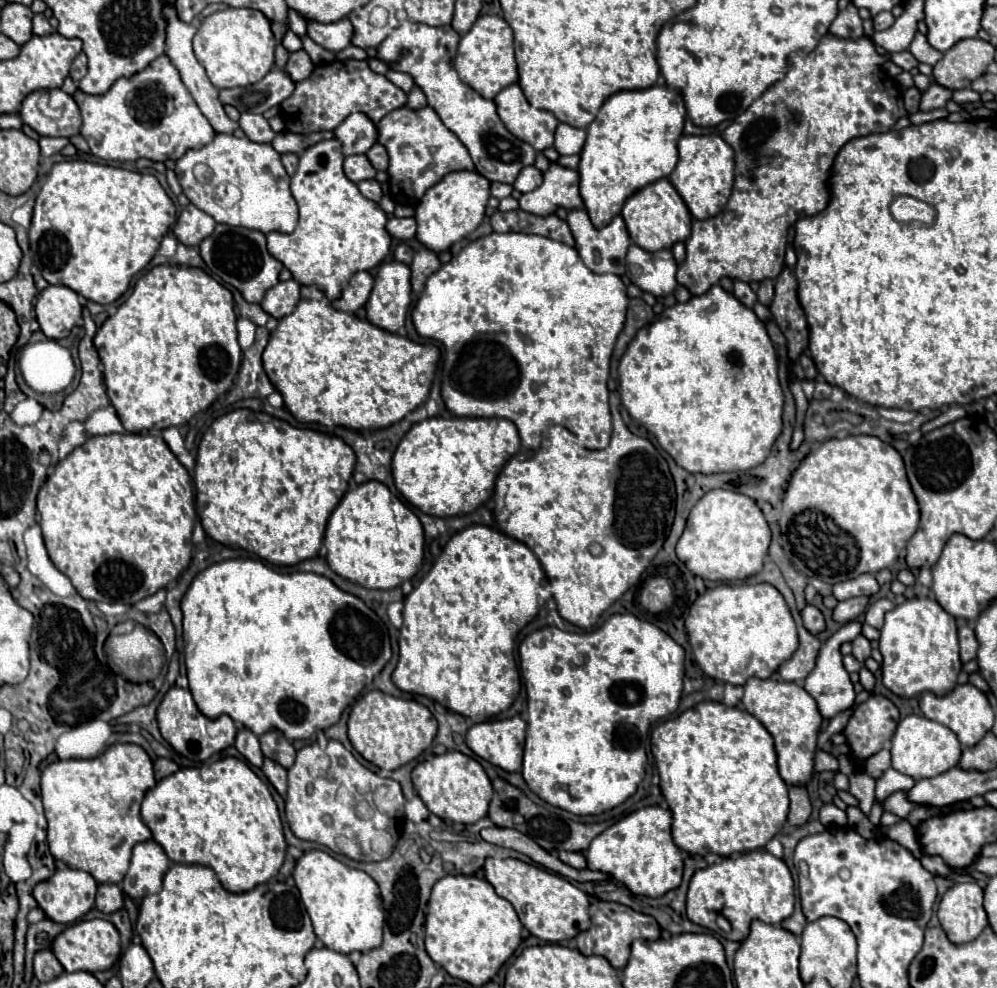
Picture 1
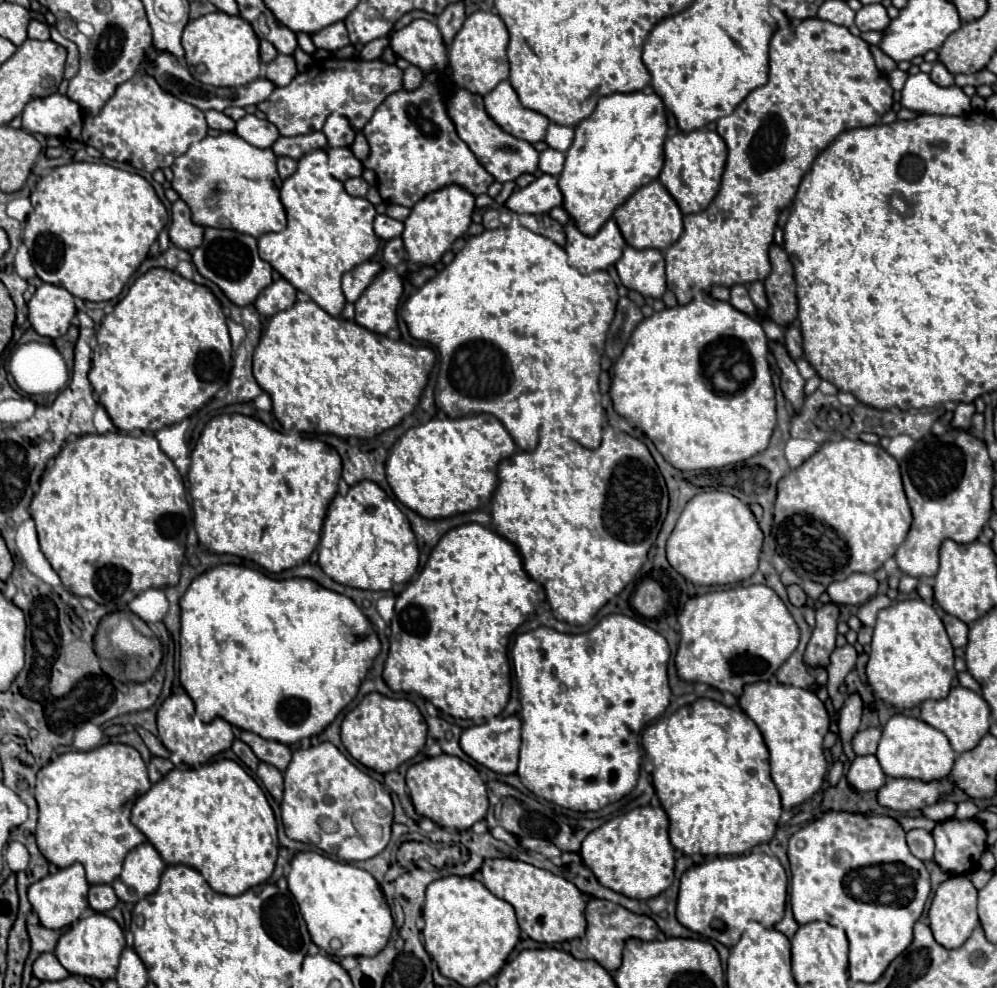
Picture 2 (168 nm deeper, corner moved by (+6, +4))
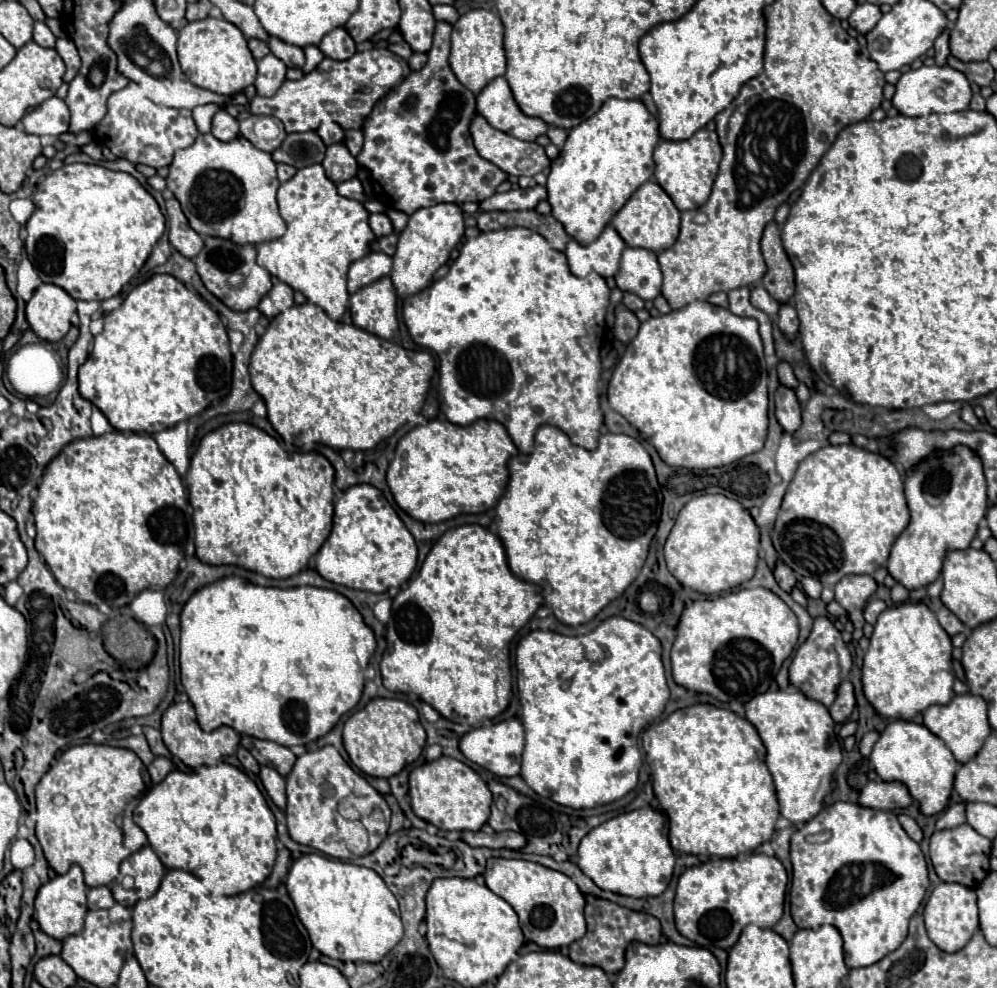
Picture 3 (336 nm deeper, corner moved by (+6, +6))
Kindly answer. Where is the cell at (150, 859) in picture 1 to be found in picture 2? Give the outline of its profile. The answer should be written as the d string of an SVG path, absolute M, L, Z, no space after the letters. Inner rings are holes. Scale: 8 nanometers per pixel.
M143 842L123 862L121 876L113 882L113 890L119 900L135 904L137 900L153 894L157 890L161 872L165 870L165 862L153 844Z

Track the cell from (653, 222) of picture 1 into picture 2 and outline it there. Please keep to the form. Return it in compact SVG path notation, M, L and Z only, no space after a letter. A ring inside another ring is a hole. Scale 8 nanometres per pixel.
M653 180L651 184L641 186L635 194L631 194L613 214L625 242L633 248L657 248L667 250L671 244L675 244L683 232L683 214L673 200L673 196L667 192L667 188Z

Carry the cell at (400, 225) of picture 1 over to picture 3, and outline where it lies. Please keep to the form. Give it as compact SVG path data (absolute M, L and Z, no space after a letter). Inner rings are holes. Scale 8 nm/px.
M371 214L371 216L369 216L369 226L371 226L371 230L373 230L373 234L375 234L377 238L393 232L391 220L389 220L385 214Z

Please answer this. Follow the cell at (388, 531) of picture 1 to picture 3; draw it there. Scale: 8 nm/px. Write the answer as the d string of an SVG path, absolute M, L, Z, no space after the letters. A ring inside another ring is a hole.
M357 484L337 500L333 530L317 552L315 564L317 572L333 584L379 594L411 578L417 566L417 546L385 496L375 486Z

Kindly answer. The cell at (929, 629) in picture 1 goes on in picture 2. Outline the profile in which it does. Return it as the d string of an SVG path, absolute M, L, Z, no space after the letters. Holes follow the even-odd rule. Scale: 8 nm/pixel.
M921 598L899 600L877 614L867 678L883 702L913 708L923 700L941 700L951 690L955 676L953 646L937 610Z

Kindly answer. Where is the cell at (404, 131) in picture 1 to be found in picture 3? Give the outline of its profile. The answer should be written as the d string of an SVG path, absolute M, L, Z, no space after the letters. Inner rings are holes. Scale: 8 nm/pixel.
M437 22L433 46L427 52L429 60L421 70L411 72L403 84L395 86L391 92L387 92L369 118L365 118L363 134L365 144L363 150L357 154L357 164L367 168L373 178L373 190L375 198L385 206L393 208L405 214L413 214L419 208L435 206L441 202L481 202L495 194L495 188L507 180L507 174L499 170L489 160L481 158L473 146L471 140L471 120L475 118L475 96L471 90L461 86L457 82L451 66L449 66L449 50L451 50L451 24Z

